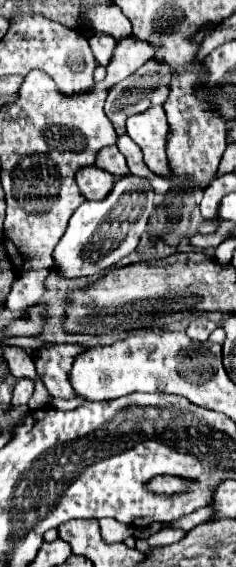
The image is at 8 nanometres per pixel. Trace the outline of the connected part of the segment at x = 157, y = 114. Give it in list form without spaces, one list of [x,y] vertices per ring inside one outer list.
[[[160,105],[150,107],[148,111],[134,115],[126,121],[128,137],[142,149],[144,163],[148,169],[164,179],[174,179],[166,157],[166,139],[168,139],[168,121]]]

